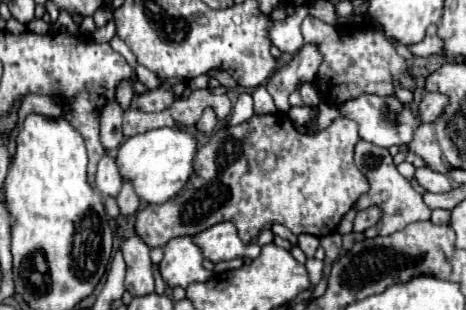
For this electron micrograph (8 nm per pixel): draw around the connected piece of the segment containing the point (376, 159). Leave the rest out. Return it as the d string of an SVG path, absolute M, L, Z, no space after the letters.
M360 139L360 141L356 143L356 149L354 149L354 163L356 163L356 167L366 175L366 179L368 179L368 183L370 183L370 191L356 201L354 209L368 209L368 207L376 205L376 207L380 207L380 211L382 211L380 221L378 221L376 225L372 225L370 229L364 231L366 237L390 235L390 233L394 233L394 231L404 229L406 225L410 225L410 223L414 223L414 221L430 220L432 211L424 205L422 193L416 191L416 189L412 189L412 183L406 181L406 179L398 173L396 165L394 165L394 161L392 161L392 155L388 153L388 149L378 147L378 145L372 145L372 143Z

